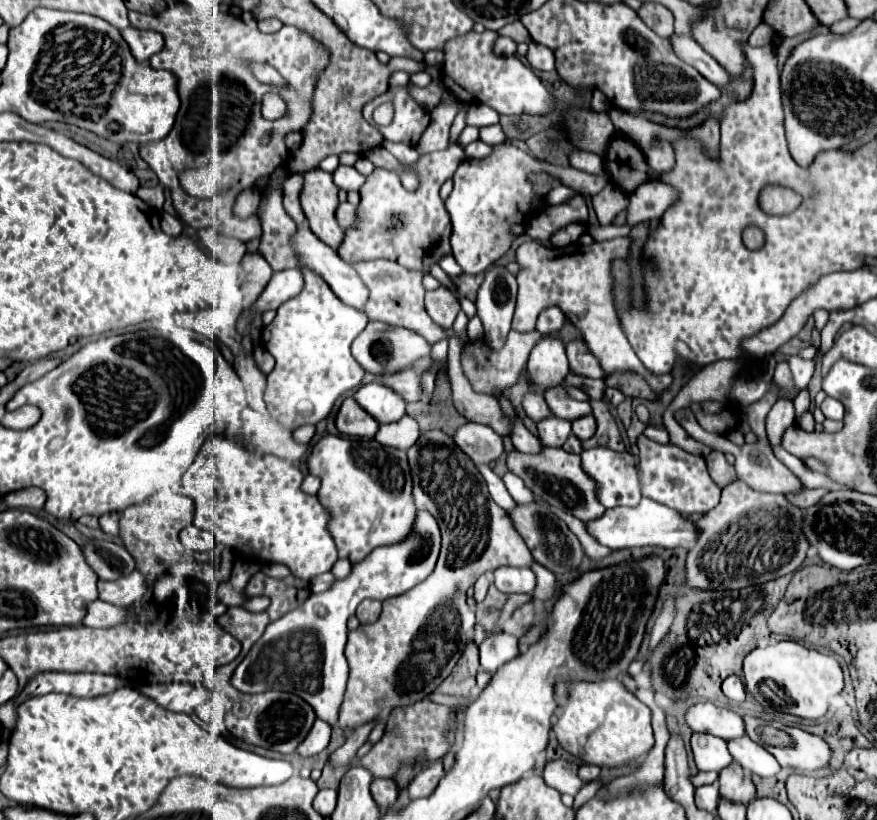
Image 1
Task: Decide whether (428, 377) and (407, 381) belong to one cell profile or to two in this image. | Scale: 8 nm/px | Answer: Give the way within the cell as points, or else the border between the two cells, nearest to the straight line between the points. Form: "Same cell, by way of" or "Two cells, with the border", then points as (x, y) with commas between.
Two cells, with the border (421, 375), (420, 386), (422, 389), (422, 396), (424, 402)

